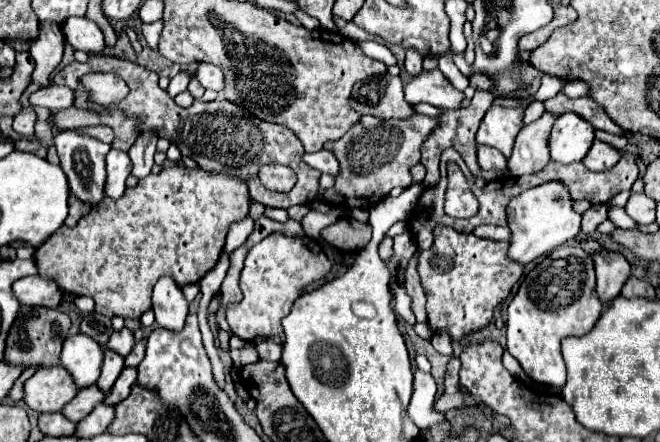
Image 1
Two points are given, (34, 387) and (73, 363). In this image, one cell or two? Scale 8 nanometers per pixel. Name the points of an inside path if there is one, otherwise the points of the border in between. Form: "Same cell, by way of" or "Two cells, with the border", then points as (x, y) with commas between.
Two cells, with the border (60, 364), (72, 376), (79, 390)

